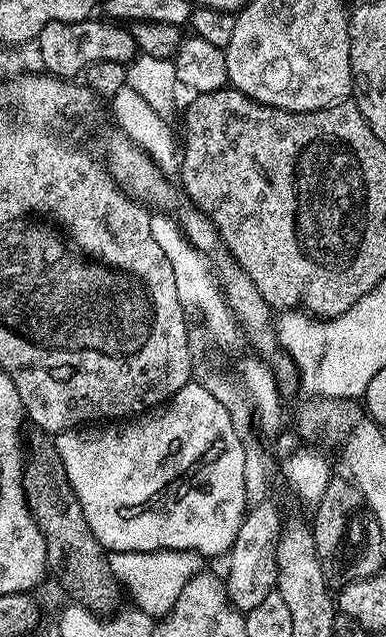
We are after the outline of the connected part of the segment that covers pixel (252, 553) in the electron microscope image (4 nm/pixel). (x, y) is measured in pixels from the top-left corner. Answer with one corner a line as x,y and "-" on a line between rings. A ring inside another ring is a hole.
266,499
252,506
241,520
239,531
227,554
229,560
229,598
235,608
246,614
251,612
267,595
277,588
277,548
283,528
281,513

